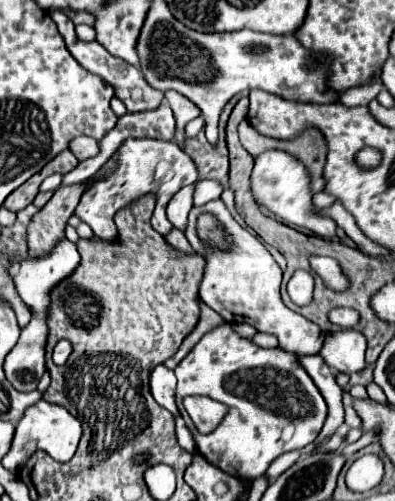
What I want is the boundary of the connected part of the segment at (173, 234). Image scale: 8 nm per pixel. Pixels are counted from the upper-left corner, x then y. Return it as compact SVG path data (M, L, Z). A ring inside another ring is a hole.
M173 228L165 239L170 246L172 246L178 251L188 254L194 252L184 232L176 228Z

